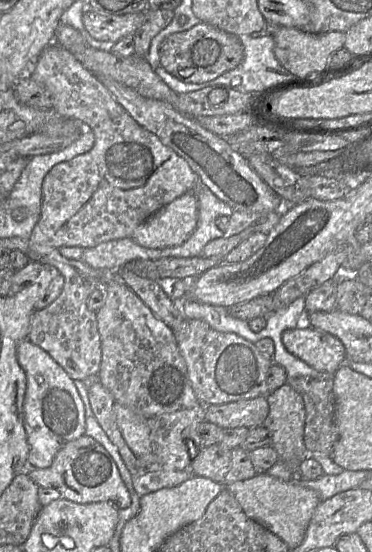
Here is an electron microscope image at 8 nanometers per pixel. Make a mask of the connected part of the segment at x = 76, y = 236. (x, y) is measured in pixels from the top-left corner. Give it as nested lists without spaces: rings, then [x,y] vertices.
[[[53,41],[42,52],[36,62],[31,67],[29,74],[33,80],[42,85],[50,95],[52,108],[60,116],[81,121],[85,124],[86,129],[90,129],[94,136],[95,142],[90,151],[78,155],[69,161],[65,161],[55,165],[45,176],[42,183],[42,203],[41,212],[38,222],[32,230],[29,238],[29,246],[40,245],[52,248],[59,247],[82,247],[91,248],[101,243],[131,238],[134,231],[152,215],[158,212],[167,204],[185,193],[191,192],[197,186],[197,176],[193,172],[188,162],[180,157],[175,151],[164,145],[161,140],[153,133],[141,127],[114,99],[109,90],[99,81],[99,79],[91,73],[84,65],[68,50],[63,48],[57,42]]]

